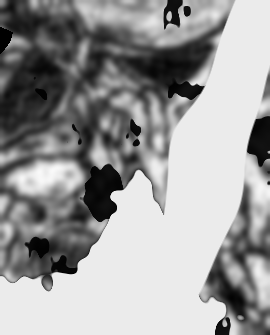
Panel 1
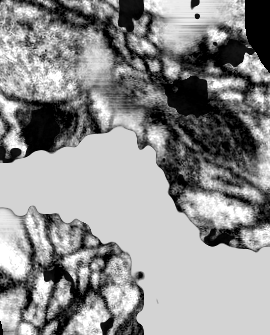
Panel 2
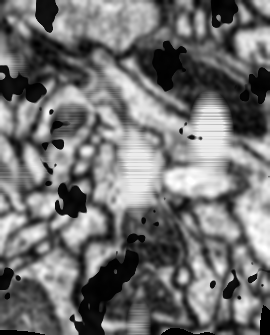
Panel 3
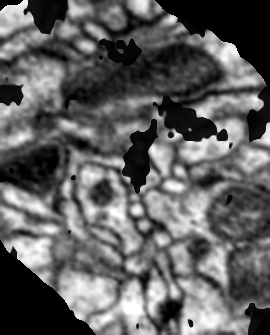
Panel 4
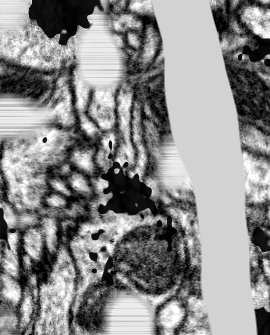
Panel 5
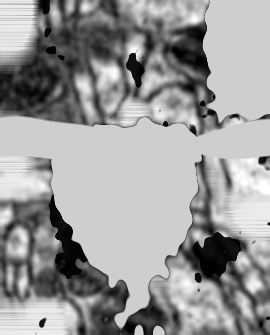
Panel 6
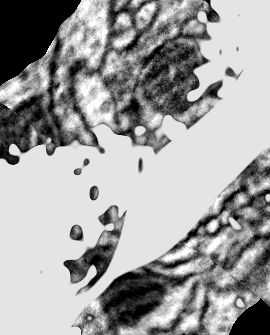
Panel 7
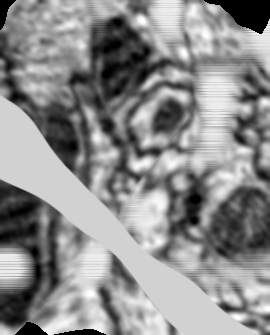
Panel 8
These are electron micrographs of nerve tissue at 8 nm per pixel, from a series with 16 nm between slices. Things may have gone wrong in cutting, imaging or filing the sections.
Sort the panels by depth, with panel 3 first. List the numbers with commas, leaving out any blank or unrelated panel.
3, 8, 4, 7, 1, 2, 6, 5

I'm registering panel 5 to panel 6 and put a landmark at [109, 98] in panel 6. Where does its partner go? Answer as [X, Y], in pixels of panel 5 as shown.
[105, 115]

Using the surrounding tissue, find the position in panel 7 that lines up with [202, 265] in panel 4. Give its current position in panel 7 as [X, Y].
[267, 161]

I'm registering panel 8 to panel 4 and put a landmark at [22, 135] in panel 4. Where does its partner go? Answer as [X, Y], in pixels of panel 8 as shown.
[83, 62]

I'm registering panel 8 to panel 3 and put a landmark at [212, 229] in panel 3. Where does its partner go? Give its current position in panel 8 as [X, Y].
[196, 251]

